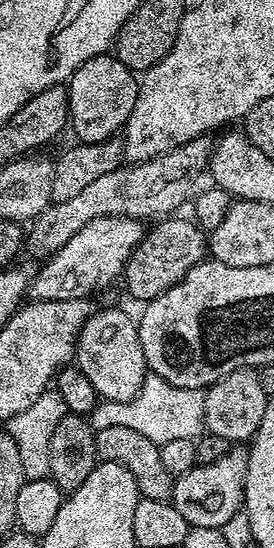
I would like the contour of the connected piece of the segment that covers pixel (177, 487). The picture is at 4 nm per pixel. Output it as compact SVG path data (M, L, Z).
M232 447L222 459L214 459L214 463L196 465L186 475L175 478L172 483L172 506L181 513L182 519L190 527L208 527L221 529L226 519L231 519L241 512L244 504L244 488L246 487L246 471L248 470L248 449Z

